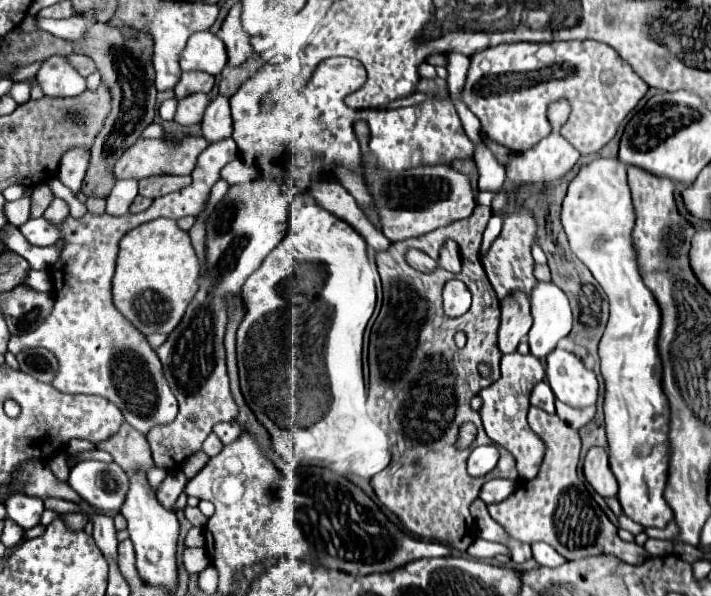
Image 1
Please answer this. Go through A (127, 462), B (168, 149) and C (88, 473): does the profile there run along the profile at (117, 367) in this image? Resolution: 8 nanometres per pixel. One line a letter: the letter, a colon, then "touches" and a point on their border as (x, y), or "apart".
A: touches (134, 428)
B: touches (197, 158)
C: apart

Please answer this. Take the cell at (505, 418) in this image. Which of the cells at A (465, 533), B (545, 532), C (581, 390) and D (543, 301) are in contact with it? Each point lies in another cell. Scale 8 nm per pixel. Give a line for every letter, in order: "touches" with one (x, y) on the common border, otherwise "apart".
A: touches (497, 375)
B: touches (540, 439)
C: touches (544, 371)
D: touches (535, 356)

